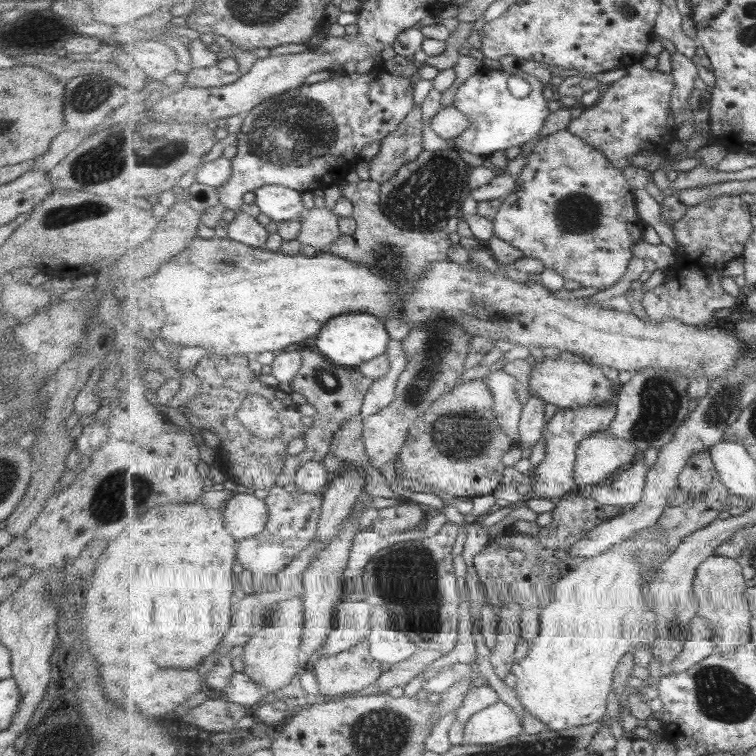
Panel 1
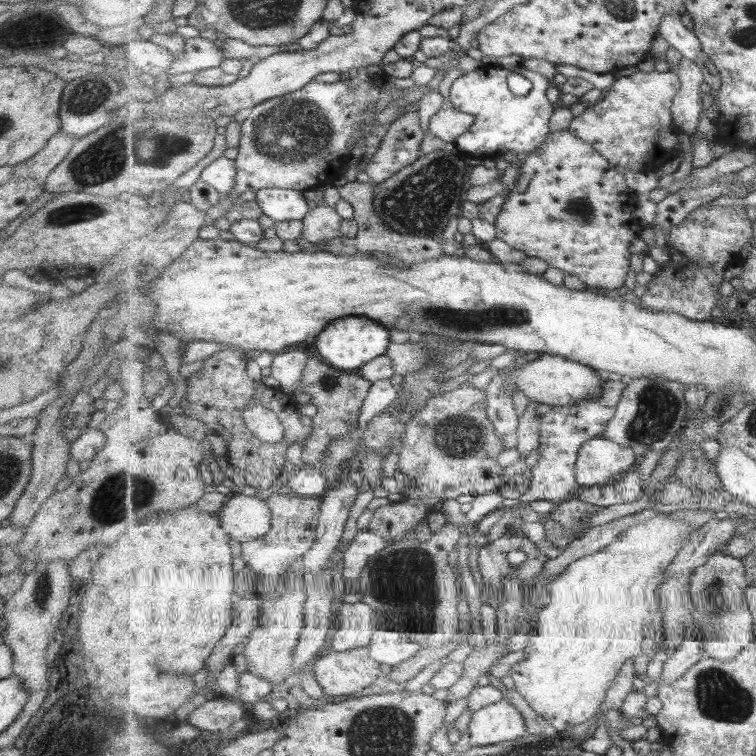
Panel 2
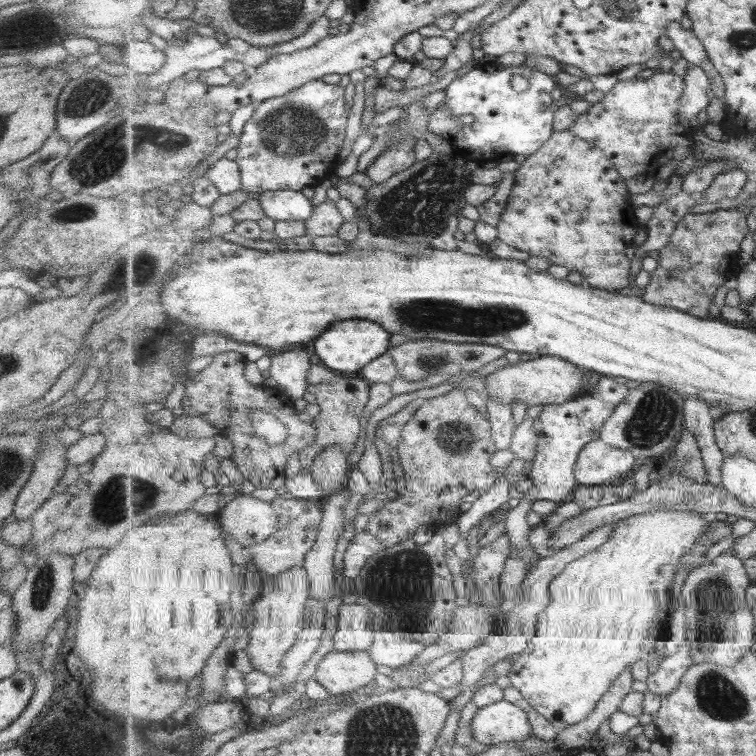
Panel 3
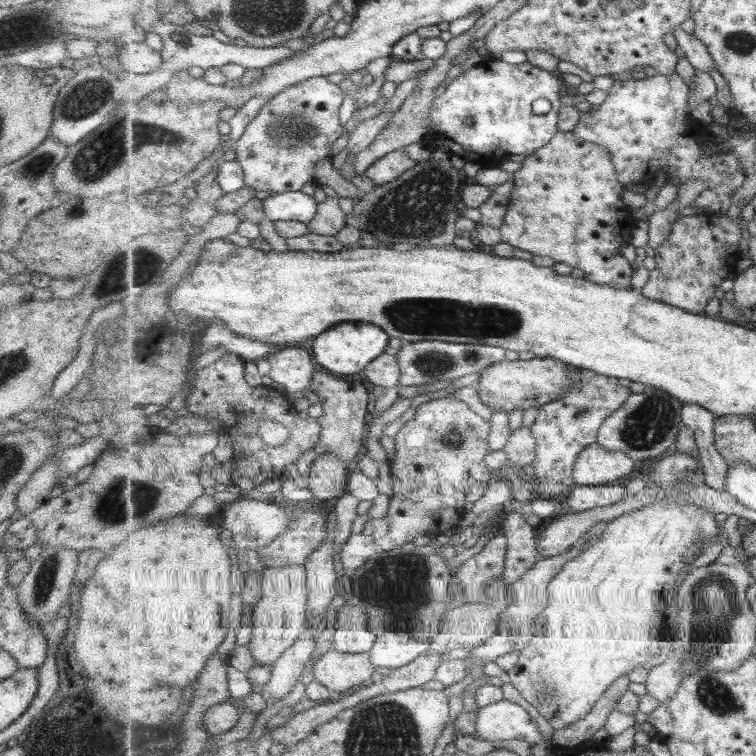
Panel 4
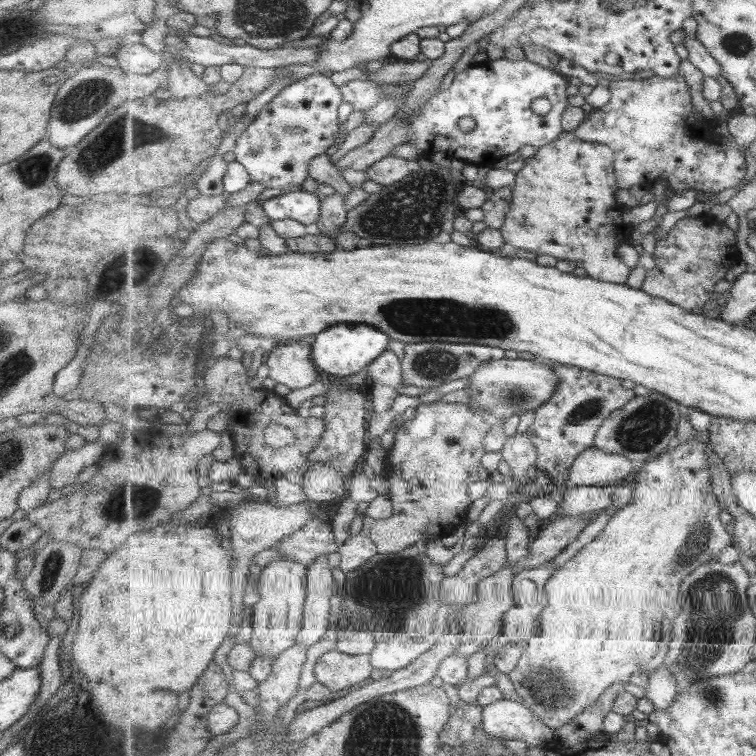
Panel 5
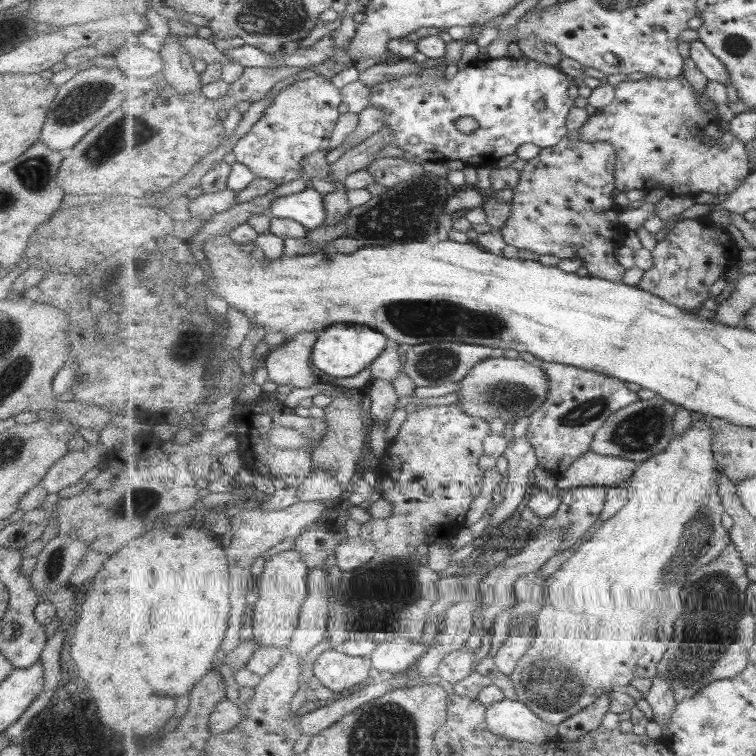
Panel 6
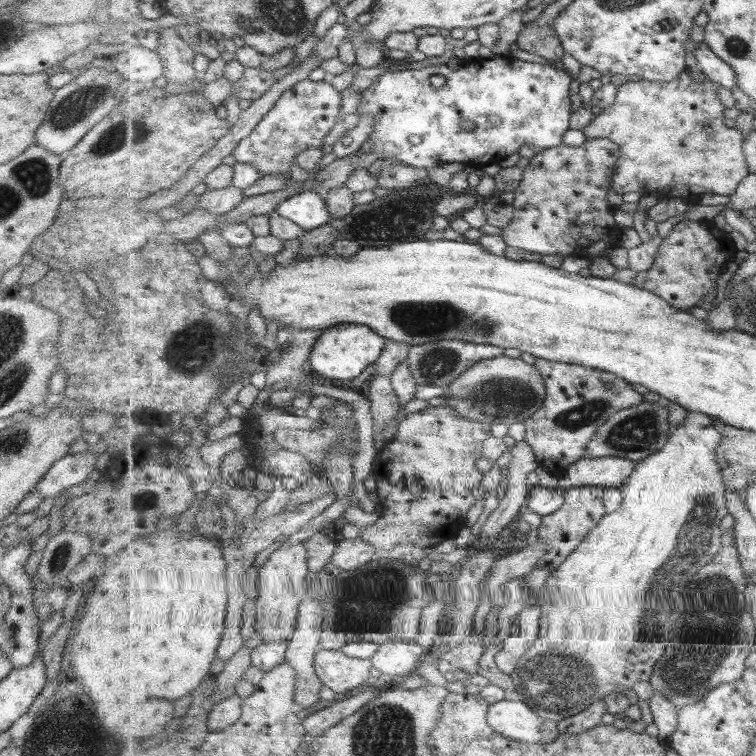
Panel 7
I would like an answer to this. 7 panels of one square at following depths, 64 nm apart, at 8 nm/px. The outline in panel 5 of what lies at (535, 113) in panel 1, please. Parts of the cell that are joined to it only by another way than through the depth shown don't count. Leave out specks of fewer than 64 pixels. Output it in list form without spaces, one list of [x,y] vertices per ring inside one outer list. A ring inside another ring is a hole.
[[[499,59],[495,60],[492,64],[487,63],[486,61],[475,61],[468,69],[460,72],[452,82],[452,85],[447,90],[437,90],[437,93],[432,97],[428,98],[428,102],[426,102],[426,106],[422,106],[420,110],[414,110],[412,112],[412,116],[408,116],[408,124],[409,124],[409,144],[413,144],[417,150],[421,150],[420,156],[422,157],[422,161],[426,162],[426,159],[434,153],[438,149],[446,150],[449,156],[457,161],[458,163],[465,161],[466,163],[473,163],[478,165],[487,165],[492,166],[497,160],[501,160],[503,156],[509,156],[509,154],[515,154],[515,152],[519,152],[523,146],[527,146],[530,144],[534,148],[541,148],[543,146],[547,146],[551,144],[551,142],[555,142],[557,138],[559,138],[559,134],[563,134],[565,129],[563,129],[564,115],[569,108],[569,94],[567,94],[567,88],[569,88],[568,78],[565,75],[562,75],[559,71],[549,69],[548,67],[540,66],[531,60],[519,60],[515,62],[511,62],[511,60]],[[537,98],[548,99],[552,104],[551,110],[544,116],[539,116],[539,114],[535,114],[533,112],[533,108],[531,108],[531,104],[533,104],[534,100]],[[471,117],[476,122],[476,127],[469,132],[464,132],[459,129],[459,120],[461,118]]]

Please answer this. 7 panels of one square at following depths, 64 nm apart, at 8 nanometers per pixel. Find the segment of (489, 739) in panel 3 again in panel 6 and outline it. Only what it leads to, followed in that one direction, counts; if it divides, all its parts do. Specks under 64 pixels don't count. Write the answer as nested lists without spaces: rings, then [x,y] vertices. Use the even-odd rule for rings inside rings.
[[[523,700],[495,702],[487,708],[486,718],[493,734],[508,739],[544,745],[558,738],[558,727],[545,722]]]

